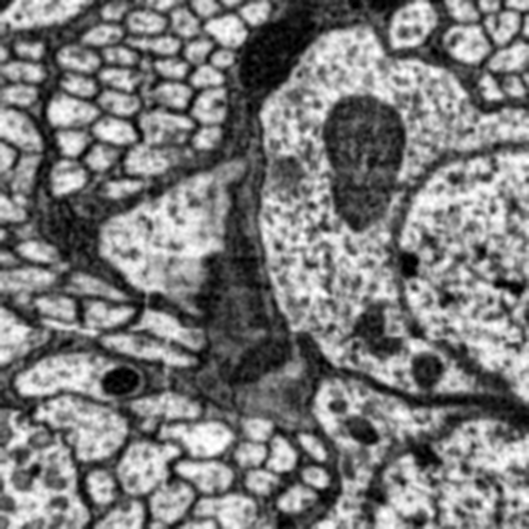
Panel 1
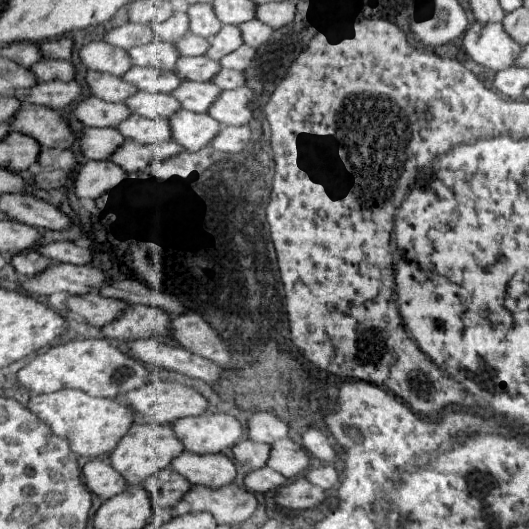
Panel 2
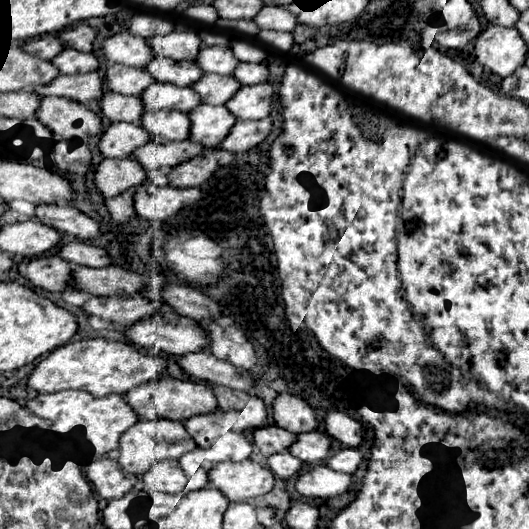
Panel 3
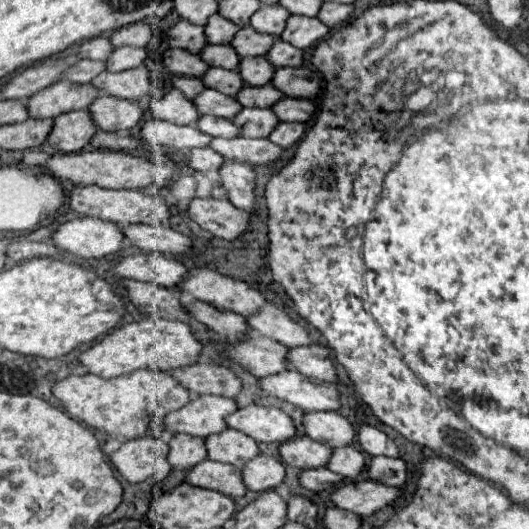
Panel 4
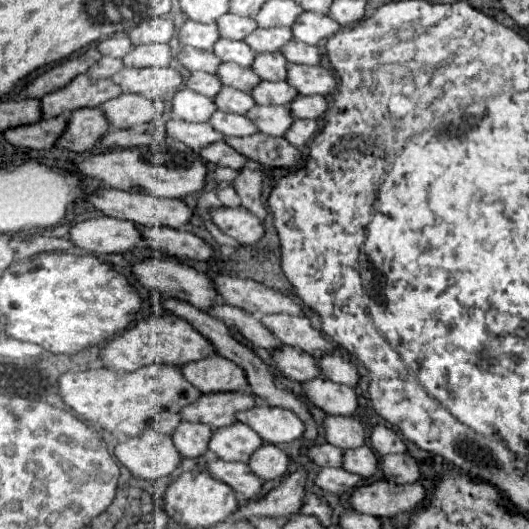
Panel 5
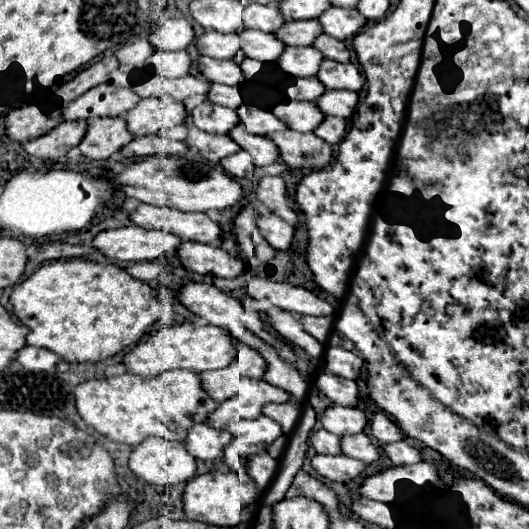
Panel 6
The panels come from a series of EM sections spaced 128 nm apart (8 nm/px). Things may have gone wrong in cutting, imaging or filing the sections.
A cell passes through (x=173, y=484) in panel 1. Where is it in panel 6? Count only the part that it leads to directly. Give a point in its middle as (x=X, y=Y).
(x=204, y=443)

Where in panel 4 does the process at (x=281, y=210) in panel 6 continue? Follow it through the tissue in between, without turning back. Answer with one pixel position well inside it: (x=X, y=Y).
(x=237, y=178)

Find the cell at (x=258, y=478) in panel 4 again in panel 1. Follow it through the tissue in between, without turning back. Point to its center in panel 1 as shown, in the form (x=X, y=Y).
(x=234, y=512)

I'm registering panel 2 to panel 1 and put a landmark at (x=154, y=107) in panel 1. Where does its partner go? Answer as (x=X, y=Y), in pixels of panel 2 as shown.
(x=164, y=108)

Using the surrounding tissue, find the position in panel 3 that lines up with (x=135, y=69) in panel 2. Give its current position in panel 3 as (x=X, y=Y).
(x=139, y=61)

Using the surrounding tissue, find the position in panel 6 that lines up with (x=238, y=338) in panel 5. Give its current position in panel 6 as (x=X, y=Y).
(x=249, y=333)

